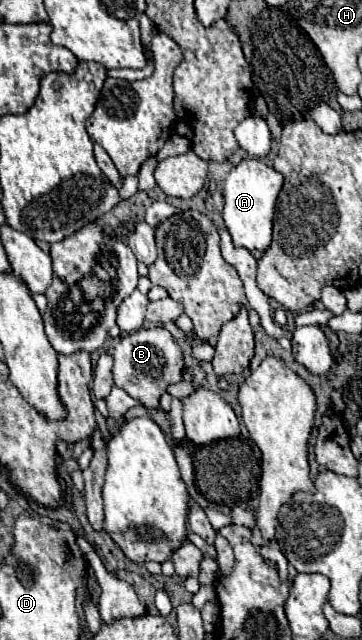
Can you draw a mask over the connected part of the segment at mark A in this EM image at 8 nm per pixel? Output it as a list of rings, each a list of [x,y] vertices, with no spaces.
[[[242,159],[224,181],[224,221],[234,239],[234,245],[248,251],[266,251],[272,241],[272,221],[278,193],[284,185],[284,175],[260,159]]]

